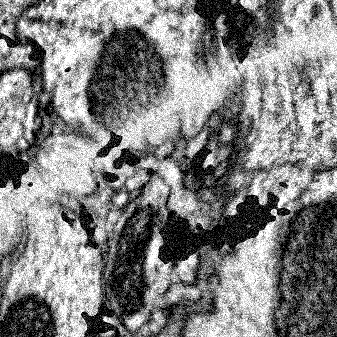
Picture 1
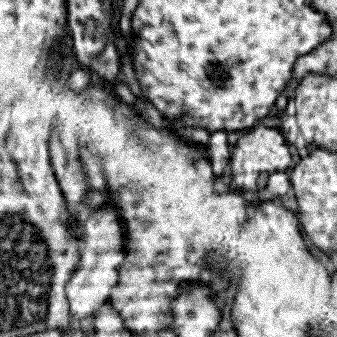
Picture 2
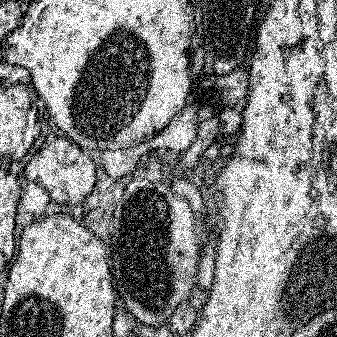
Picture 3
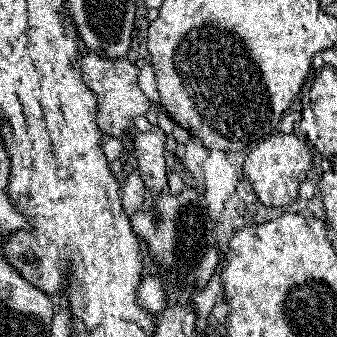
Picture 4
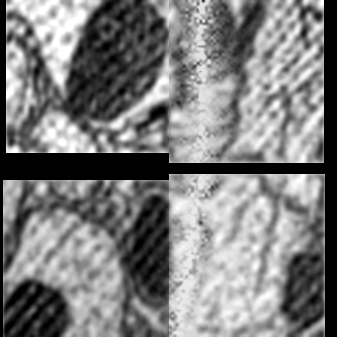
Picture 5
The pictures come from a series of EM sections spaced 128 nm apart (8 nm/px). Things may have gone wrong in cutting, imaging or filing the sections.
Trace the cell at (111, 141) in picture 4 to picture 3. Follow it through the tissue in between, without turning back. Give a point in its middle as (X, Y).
(228, 119)

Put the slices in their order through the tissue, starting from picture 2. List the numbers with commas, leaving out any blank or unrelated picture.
2, 1, 3, 5, 4

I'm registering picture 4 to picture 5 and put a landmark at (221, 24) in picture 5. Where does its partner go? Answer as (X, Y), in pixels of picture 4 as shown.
(93, 15)

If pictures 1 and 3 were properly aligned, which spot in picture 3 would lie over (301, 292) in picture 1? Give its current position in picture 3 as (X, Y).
(307, 283)

